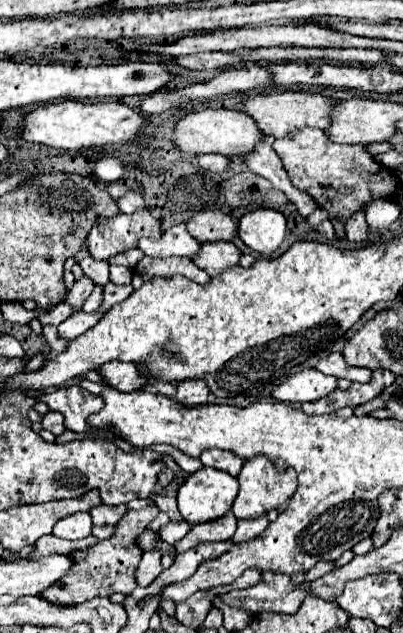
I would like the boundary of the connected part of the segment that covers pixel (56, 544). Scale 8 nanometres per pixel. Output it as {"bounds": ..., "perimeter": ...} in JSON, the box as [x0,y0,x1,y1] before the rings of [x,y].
{"bounds":[25,535,97,559],"perimeter":[[[45,535],[35,543],[35,549],[25,557],[27,559],[41,559],[41,557],[49,557],[55,553],[67,555],[67,553],[71,553],[71,549],[85,549],[95,543],[97,543],[97,539],[93,535],[87,539],[79,539],[79,541],[65,541],[65,539],[57,539],[53,535]]]}

